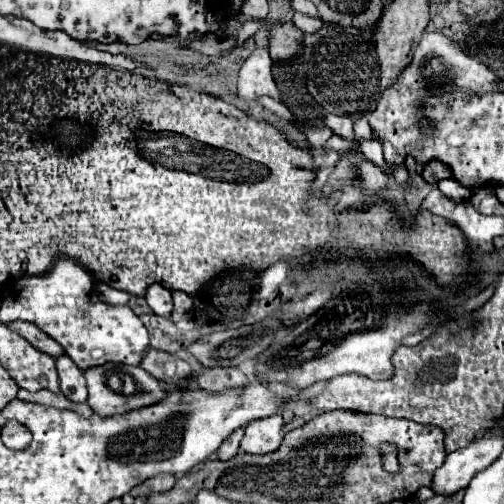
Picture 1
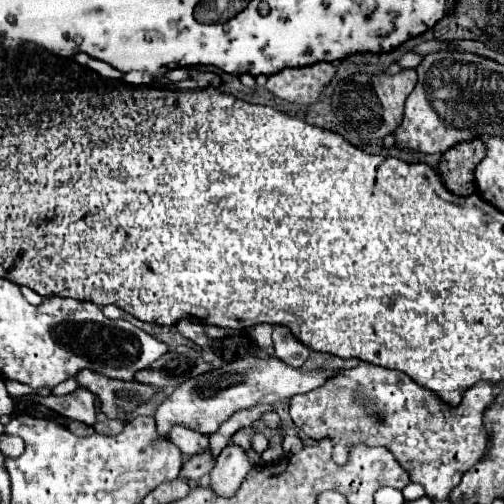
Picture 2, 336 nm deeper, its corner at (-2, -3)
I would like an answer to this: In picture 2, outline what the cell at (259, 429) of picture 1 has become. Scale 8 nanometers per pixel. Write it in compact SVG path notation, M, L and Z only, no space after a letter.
M227 445L219 457L217 457L217 463L213 467L213 473L211 473L211 487L223 495L223 497L229 497L233 495L239 485L243 483L245 475L251 471L251 461L249 461L249 455L245 453L245 449L237 447L237 445Z

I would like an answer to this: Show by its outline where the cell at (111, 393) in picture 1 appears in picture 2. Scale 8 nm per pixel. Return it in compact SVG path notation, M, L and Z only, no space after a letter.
M173 425L173 429L169 431L169 441L177 445L185 457L197 455L205 451L205 447L209 447L209 439L203 433L197 433L183 425Z

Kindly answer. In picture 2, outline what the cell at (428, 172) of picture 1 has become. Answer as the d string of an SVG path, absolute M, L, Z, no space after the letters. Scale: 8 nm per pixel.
M465 141L449 149L437 167L439 177L447 191L453 195L473 195L475 179L473 169L485 157L485 145L481 141Z

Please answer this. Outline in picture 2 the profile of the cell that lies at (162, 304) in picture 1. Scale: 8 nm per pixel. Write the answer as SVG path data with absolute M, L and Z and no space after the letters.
M181 319L181 321L177 321L175 327L183 337L191 339L195 345L199 345L199 347L207 347L209 345L209 337L203 333L203 327L199 323L193 323L189 319Z

